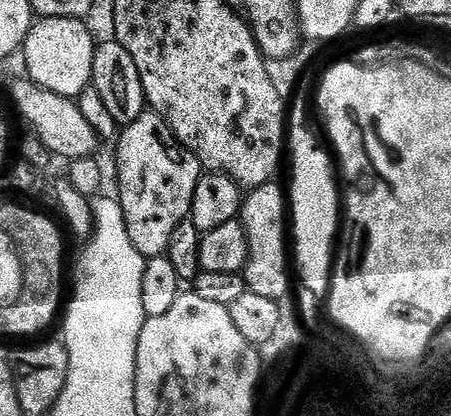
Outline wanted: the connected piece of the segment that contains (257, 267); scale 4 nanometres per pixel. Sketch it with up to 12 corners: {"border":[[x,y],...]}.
{"border":[[282,187],[246,194],[247,288],[287,293],[287,201]]}

